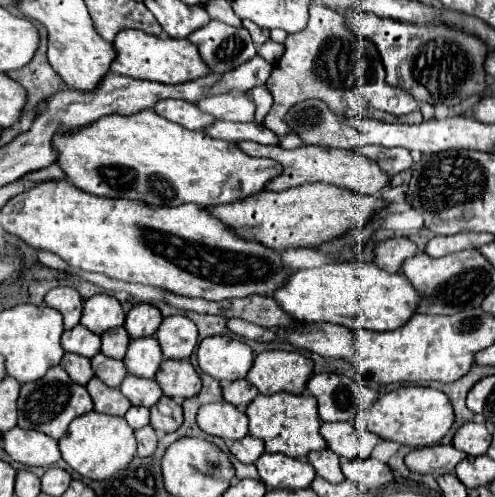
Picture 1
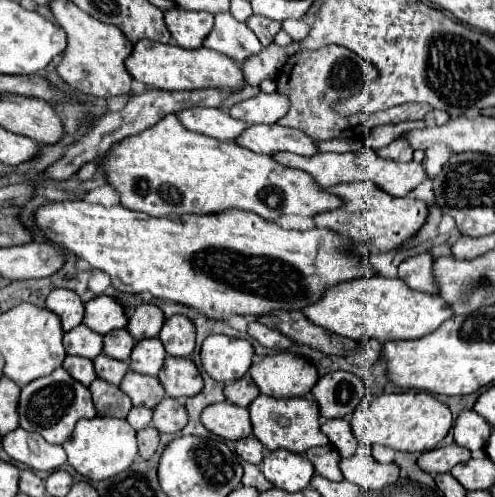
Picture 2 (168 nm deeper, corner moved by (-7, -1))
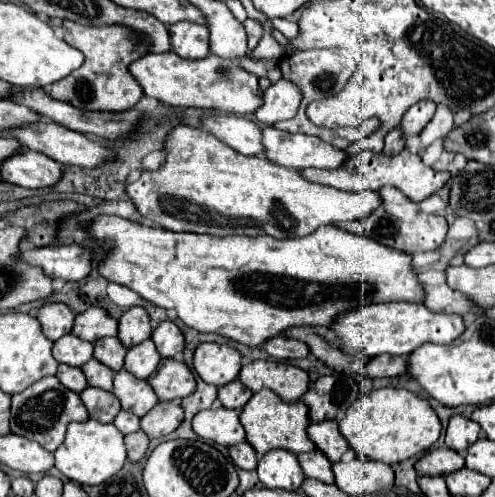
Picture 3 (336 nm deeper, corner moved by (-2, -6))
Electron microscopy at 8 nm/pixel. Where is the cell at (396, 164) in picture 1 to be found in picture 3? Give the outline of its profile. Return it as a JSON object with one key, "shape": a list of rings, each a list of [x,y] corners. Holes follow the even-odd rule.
{"shape":[[[420,100],[418,104],[414,104],[406,116],[402,118],[402,132],[406,138],[414,136],[414,134],[420,134],[422,128],[430,122],[430,118],[434,116],[434,110],[436,110],[436,104],[432,100]]]}

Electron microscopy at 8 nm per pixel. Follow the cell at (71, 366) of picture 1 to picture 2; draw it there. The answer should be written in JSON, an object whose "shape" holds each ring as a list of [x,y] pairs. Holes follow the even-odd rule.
{"shape":[[[67,355],[65,361],[63,361],[63,369],[65,369],[73,379],[77,379],[79,383],[83,383],[85,387],[89,387],[89,385],[93,383],[93,379],[97,379],[93,361],[89,361],[89,359],[85,359],[85,357],[71,357],[71,355]]]}

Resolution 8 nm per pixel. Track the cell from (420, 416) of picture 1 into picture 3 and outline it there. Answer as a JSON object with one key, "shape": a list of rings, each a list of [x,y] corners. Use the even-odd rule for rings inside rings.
{"shape":[[[378,388],[360,396],[338,422],[342,436],[366,460],[396,464],[426,452],[440,436],[440,420],[426,398],[404,388]]]}

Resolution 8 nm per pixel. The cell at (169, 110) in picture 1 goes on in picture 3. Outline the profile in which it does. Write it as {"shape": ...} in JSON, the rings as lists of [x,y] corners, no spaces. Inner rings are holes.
{"shape":[[[216,114],[204,120],[202,128],[244,156],[260,156],[264,152],[262,130],[244,116]]]}

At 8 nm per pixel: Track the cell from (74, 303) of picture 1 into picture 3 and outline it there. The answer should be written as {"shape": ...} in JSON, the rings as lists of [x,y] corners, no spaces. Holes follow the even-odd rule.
{"shape":[[[50,302],[44,304],[38,310],[38,320],[42,324],[42,332],[48,340],[56,342],[58,338],[66,336],[72,332],[72,324],[74,324],[74,314],[66,304],[60,302]]]}

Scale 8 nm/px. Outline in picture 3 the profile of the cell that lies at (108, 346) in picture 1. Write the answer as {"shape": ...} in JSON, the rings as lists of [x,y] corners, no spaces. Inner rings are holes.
{"shape":[[[102,338],[94,342],[94,358],[106,364],[108,368],[112,368],[114,372],[122,370],[124,356],[126,356],[126,348],[118,338]]]}

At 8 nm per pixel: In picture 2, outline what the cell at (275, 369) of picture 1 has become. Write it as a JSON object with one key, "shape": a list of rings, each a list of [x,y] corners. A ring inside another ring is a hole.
{"shape":[[[293,353],[267,355],[249,369],[259,391],[271,397],[307,397],[319,375],[315,365]]]}

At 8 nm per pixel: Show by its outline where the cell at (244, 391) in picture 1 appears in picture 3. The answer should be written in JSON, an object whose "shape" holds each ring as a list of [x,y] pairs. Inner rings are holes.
{"shape":[[[234,380],[234,382],[218,388],[218,400],[220,400],[222,406],[226,406],[226,408],[240,410],[250,398],[252,398],[252,392],[250,392],[246,386],[242,386],[238,380]]]}

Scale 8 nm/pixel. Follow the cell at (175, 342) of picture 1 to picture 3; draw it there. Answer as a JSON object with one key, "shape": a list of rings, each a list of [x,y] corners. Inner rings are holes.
{"shape":[[[170,320],[160,322],[154,328],[152,340],[154,340],[156,350],[162,358],[178,358],[184,350],[184,336],[182,336],[180,328]]]}

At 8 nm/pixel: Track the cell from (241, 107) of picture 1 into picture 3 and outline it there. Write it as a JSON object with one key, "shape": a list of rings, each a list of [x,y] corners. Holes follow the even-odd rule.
{"shape":[[[280,78],[264,92],[264,104],[254,114],[260,122],[272,126],[280,120],[290,120],[298,112],[300,100],[302,92],[298,92],[298,86],[286,78]]]}

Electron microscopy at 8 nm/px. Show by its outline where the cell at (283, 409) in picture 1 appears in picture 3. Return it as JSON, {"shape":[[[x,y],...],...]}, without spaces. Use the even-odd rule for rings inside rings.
{"shape":[[[260,390],[256,392],[240,410],[240,422],[246,430],[246,440],[254,446],[256,454],[262,456],[268,450],[274,448],[286,448],[294,454],[300,452],[310,452],[316,446],[312,444],[312,440],[306,434],[306,428],[310,424],[308,420],[308,408],[302,402],[286,402],[282,400],[278,394],[274,394],[272,390]]]}

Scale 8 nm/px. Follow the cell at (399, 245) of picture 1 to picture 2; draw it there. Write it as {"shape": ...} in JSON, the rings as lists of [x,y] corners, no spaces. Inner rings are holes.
{"shape":[[[427,251],[413,255],[399,265],[399,279],[403,279],[409,287],[413,287],[417,291],[437,293],[431,263],[433,263],[433,257]]]}

